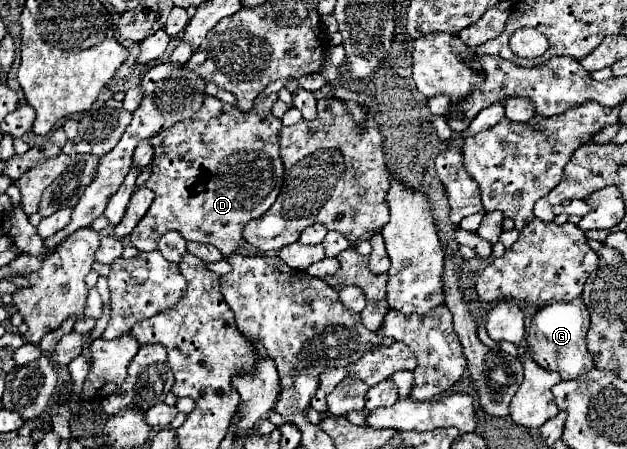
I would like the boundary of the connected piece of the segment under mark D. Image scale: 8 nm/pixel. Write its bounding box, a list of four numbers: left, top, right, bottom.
[130,94,284,256]

